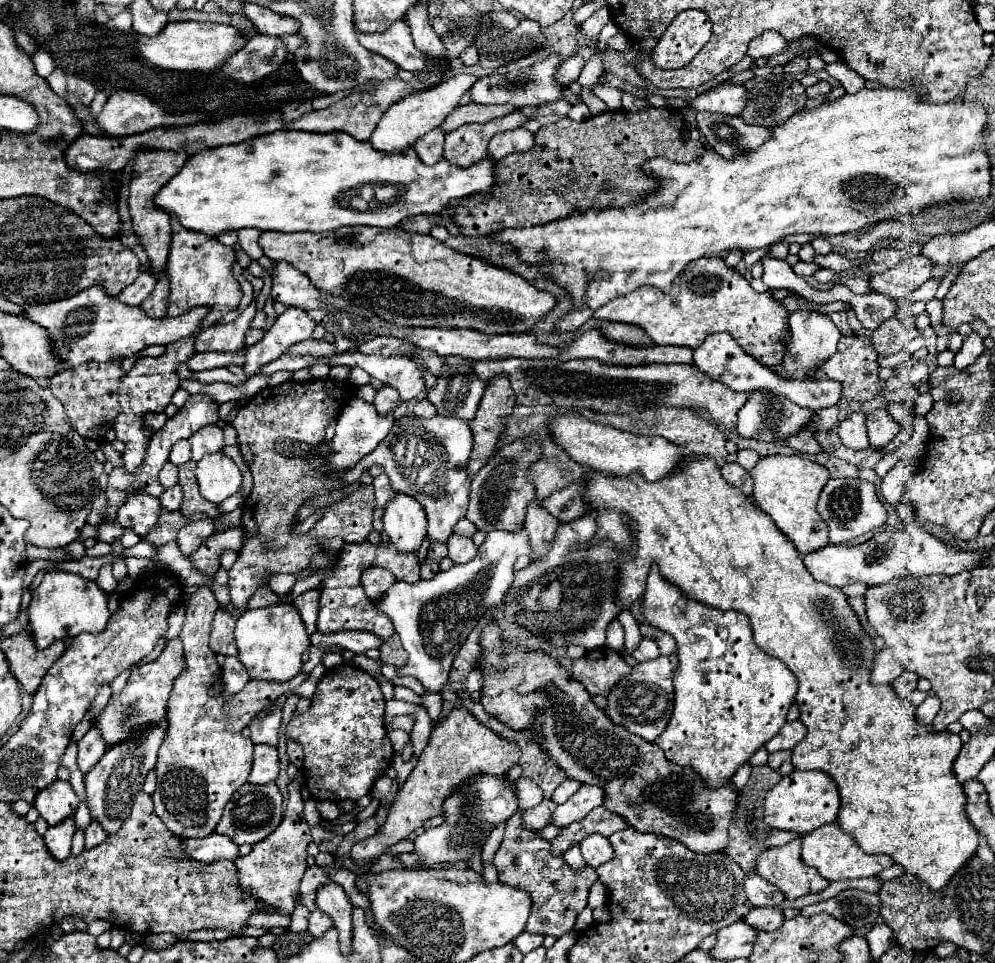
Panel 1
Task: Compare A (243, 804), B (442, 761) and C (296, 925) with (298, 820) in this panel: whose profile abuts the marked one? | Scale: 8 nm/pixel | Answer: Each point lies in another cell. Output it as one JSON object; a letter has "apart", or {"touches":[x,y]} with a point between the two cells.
{"A":{"touches":[275,828]},"B":"apart","C":{"touches":[293,906]}}

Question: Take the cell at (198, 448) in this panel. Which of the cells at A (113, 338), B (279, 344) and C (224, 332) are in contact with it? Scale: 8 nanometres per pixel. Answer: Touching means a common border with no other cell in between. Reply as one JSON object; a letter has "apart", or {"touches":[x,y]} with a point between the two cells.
{"A":"apart","B":"apart","C":"apart"}

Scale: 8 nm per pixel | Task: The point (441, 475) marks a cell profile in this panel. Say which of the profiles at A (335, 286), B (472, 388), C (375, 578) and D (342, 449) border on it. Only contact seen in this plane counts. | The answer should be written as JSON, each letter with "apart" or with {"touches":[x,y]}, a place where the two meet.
{"A":"apart","B":{"touches":[453,417]},"C":"apart","D":{"touches":[375,448]}}

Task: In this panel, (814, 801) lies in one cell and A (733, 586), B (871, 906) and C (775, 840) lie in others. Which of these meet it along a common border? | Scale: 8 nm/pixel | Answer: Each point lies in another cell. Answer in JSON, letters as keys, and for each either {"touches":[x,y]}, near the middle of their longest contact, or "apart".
{"A":{"touches":[834,782]},"B":"apart","C":{"touches":[789,830]}}

